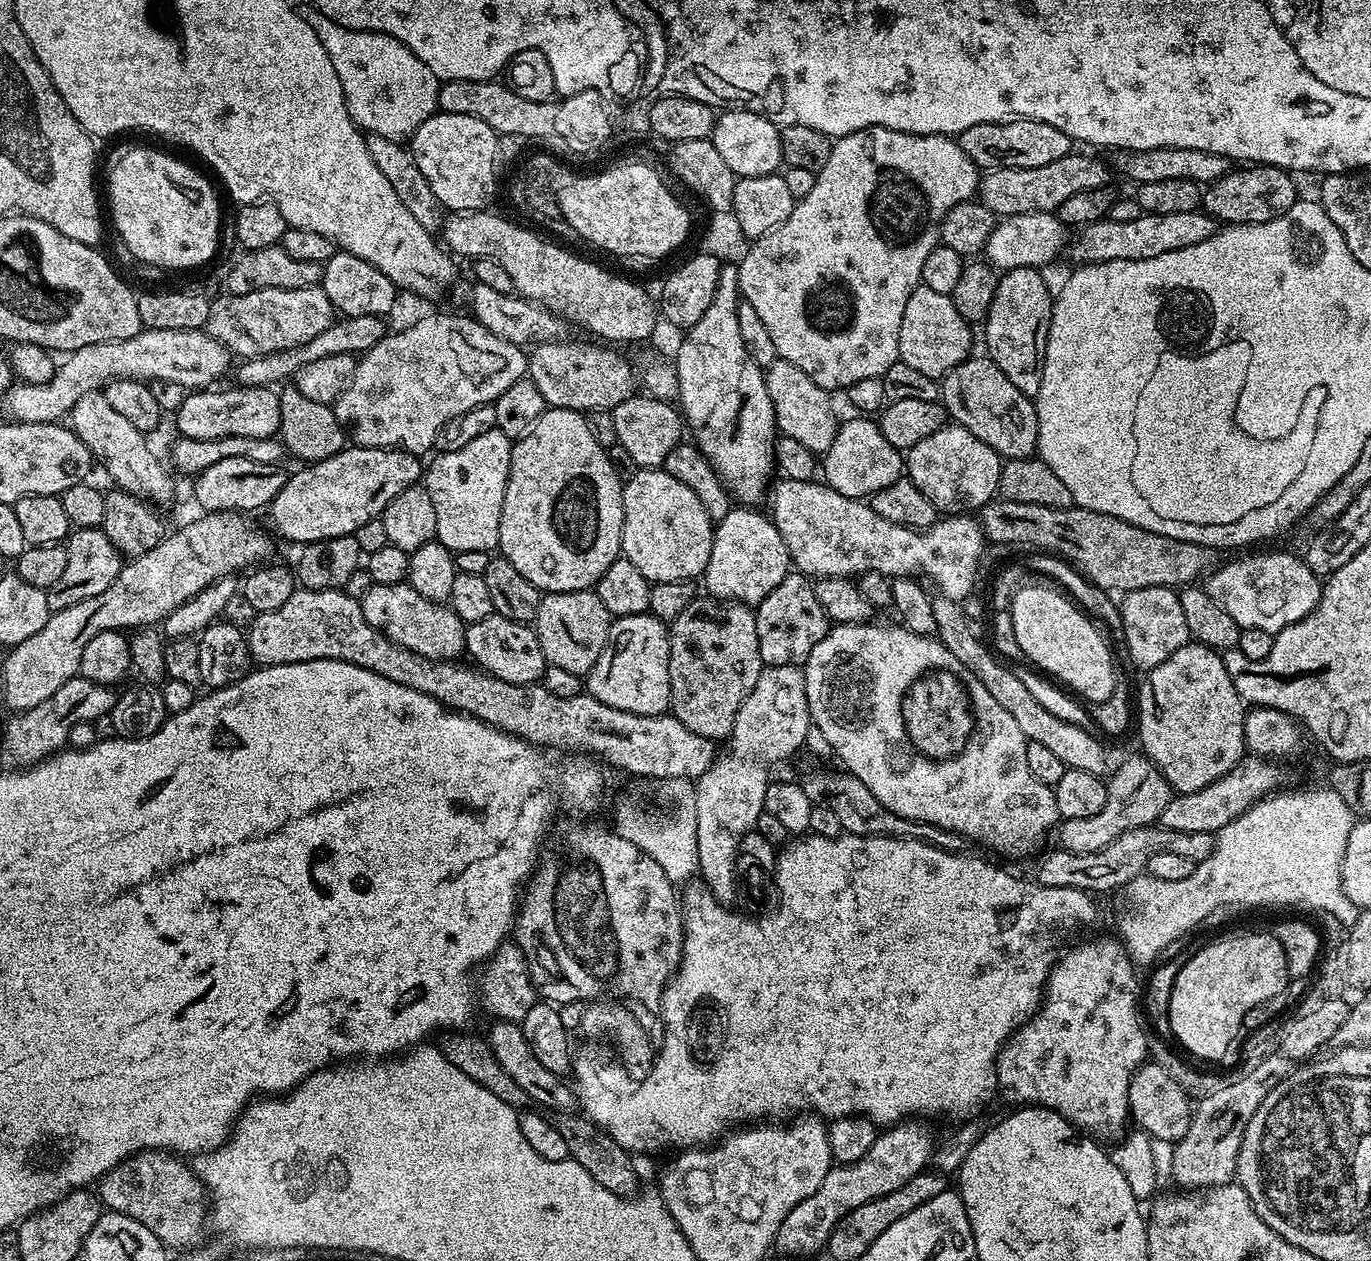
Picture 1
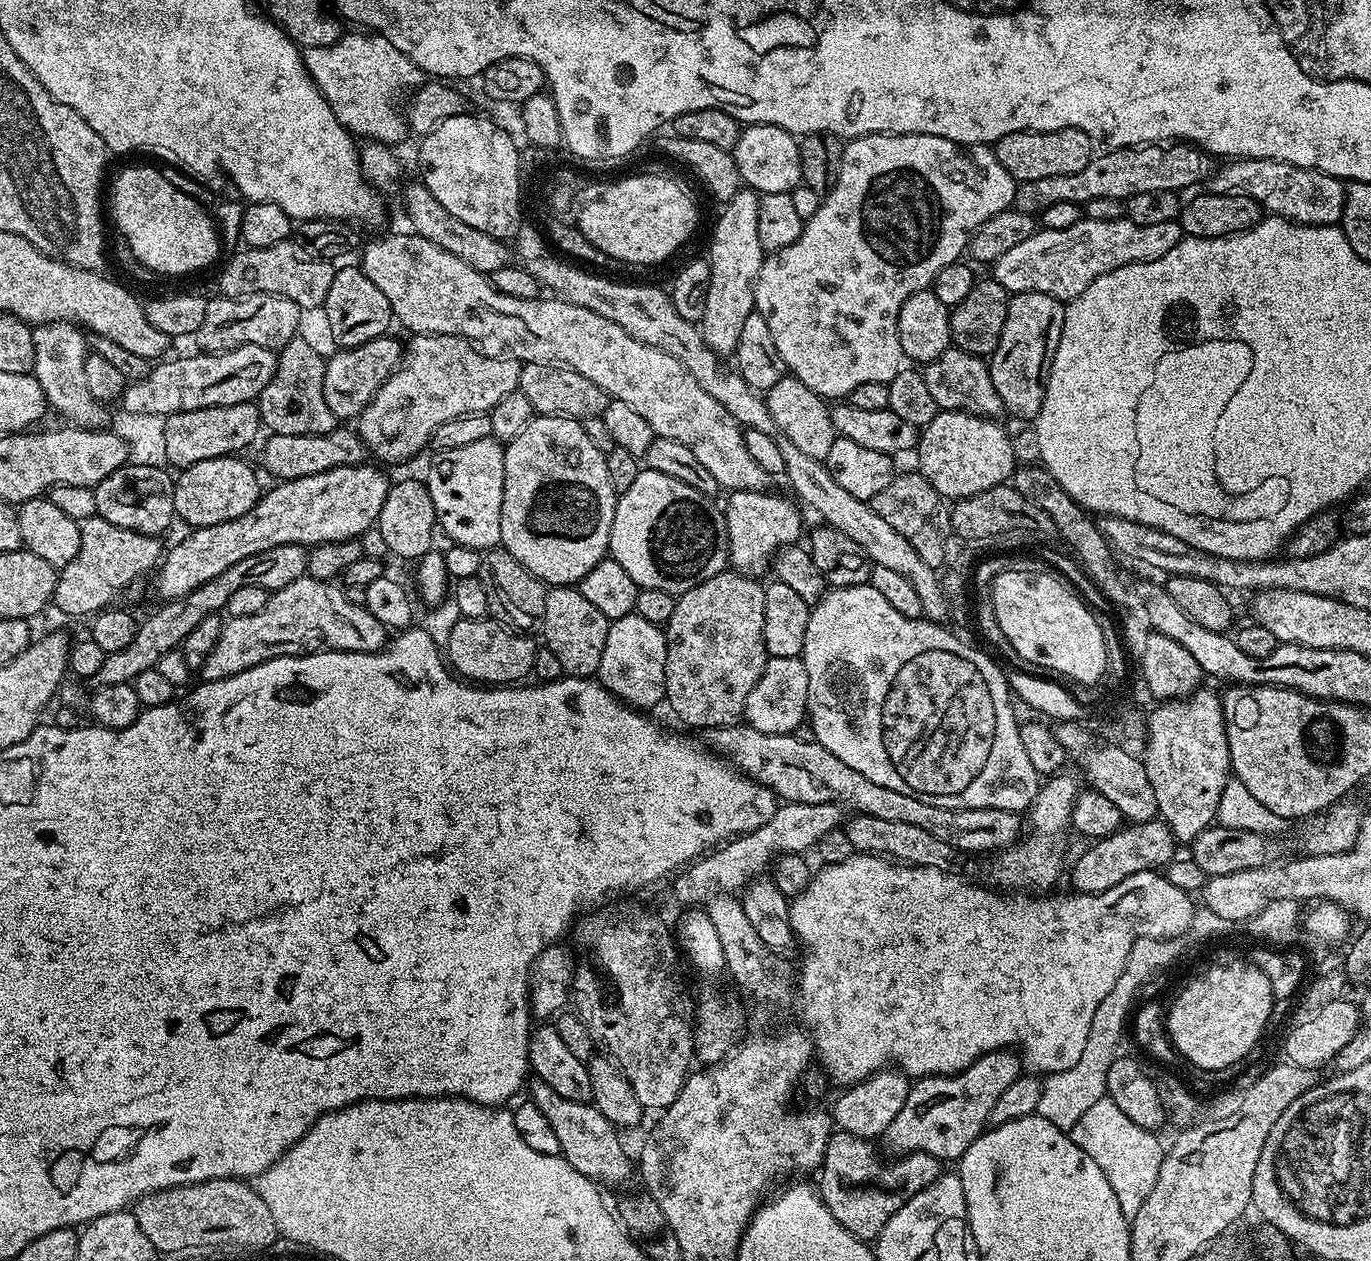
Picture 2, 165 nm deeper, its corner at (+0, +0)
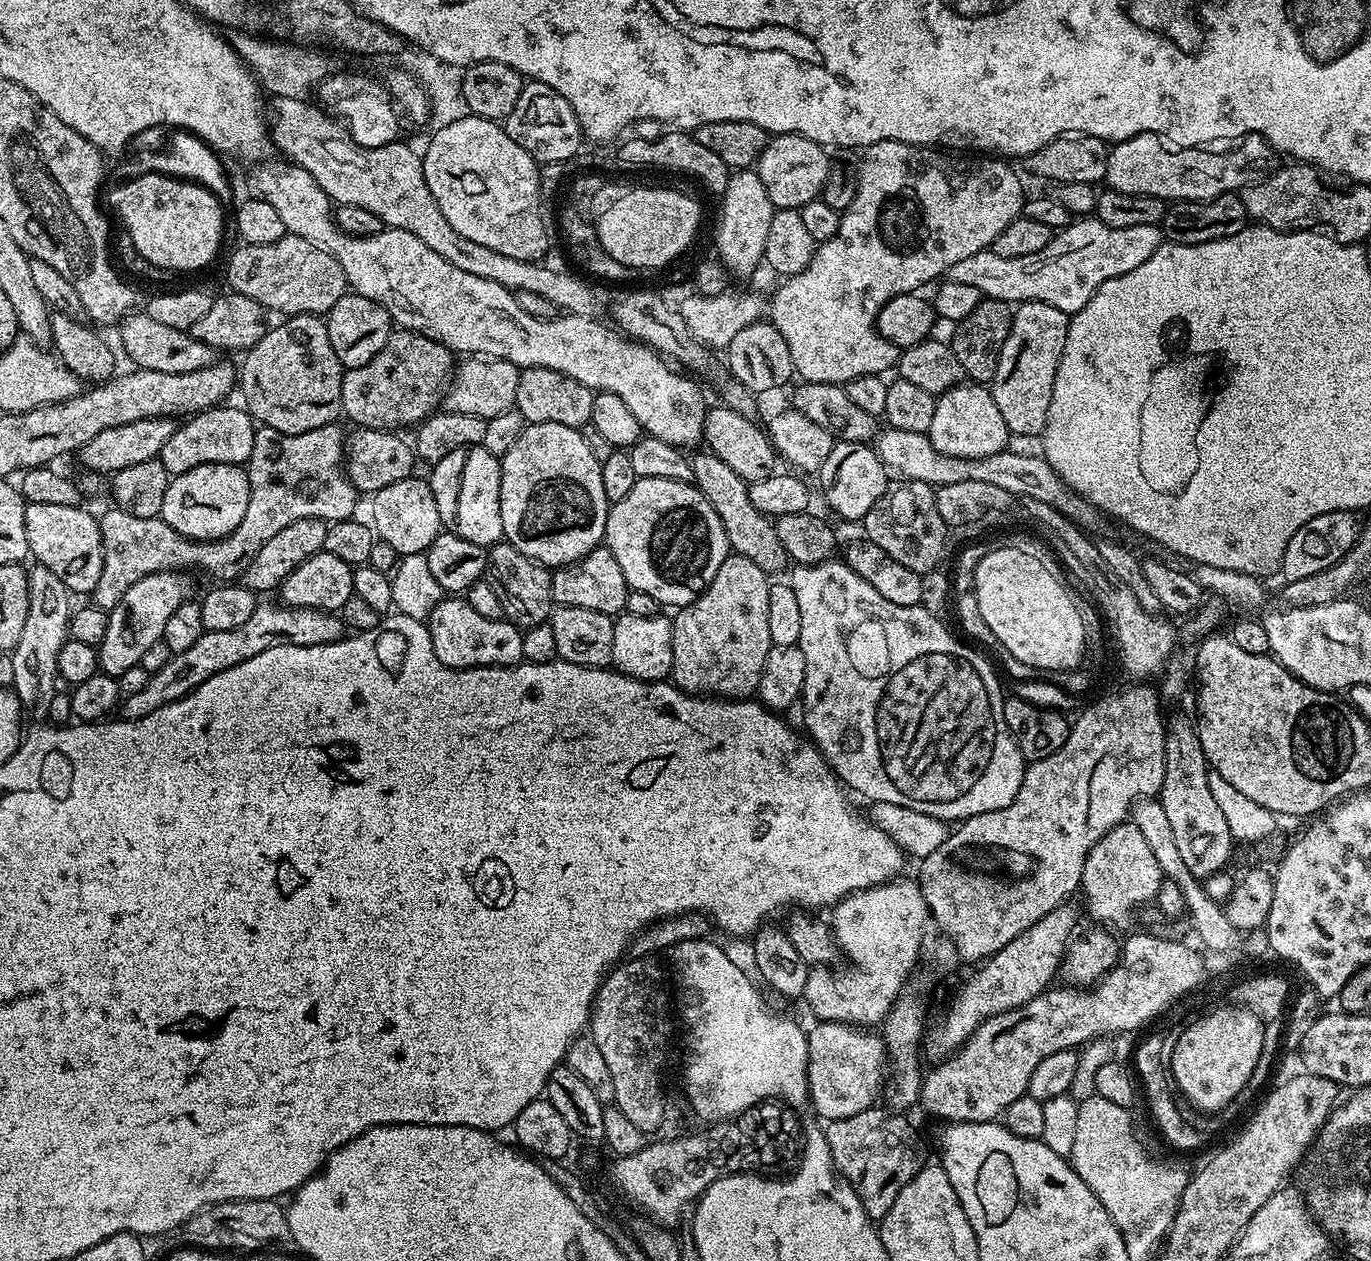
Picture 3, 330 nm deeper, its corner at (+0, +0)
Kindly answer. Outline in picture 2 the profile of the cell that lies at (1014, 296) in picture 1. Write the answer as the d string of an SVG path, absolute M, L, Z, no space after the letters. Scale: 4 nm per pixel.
M1017 292L1008 301L1006 310L1006 326L1002 326L1002 338L998 338L998 346L992 352L988 369L994 382L994 390L998 390L998 398L1002 398L1004 411L1016 420L1035 421L1042 410L1042 398L1046 390L1046 382L1050 374L1050 366L1054 354L1058 350L1058 338L1062 334L1065 305L1055 300L1050 294L1037 292Z

